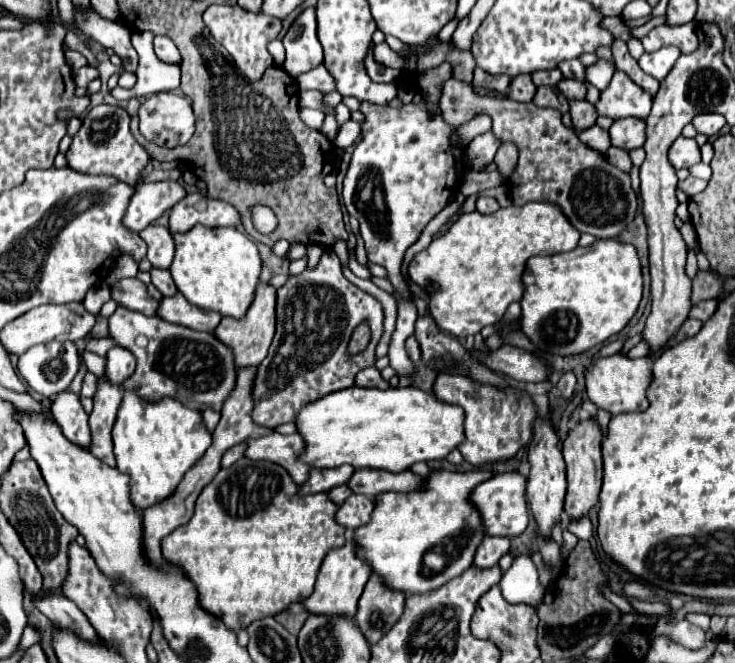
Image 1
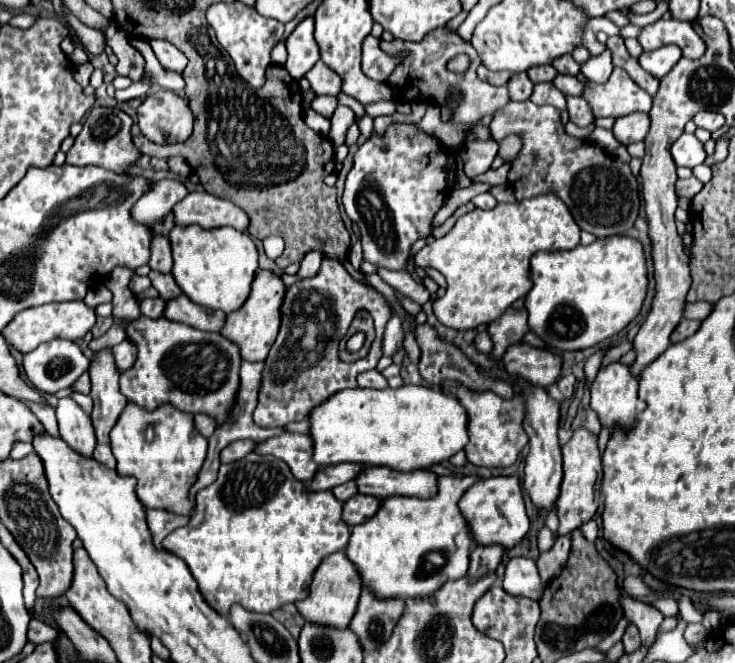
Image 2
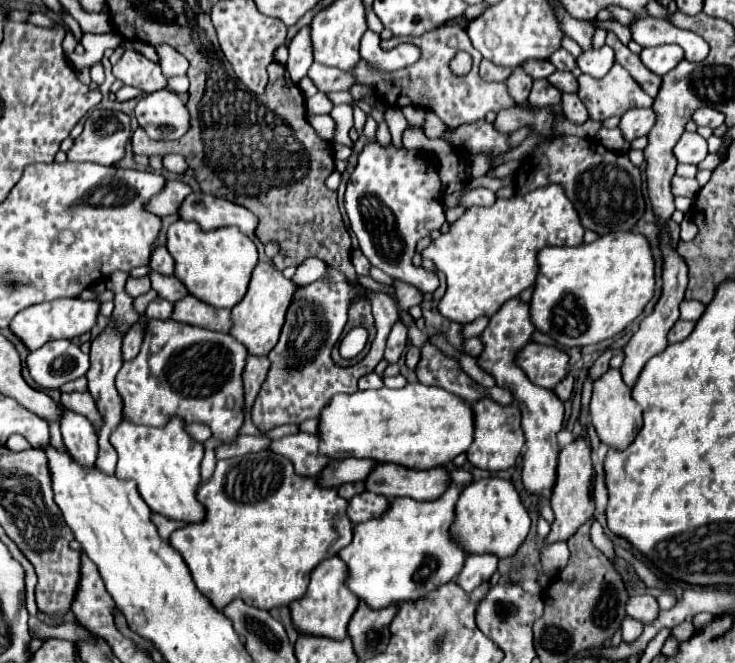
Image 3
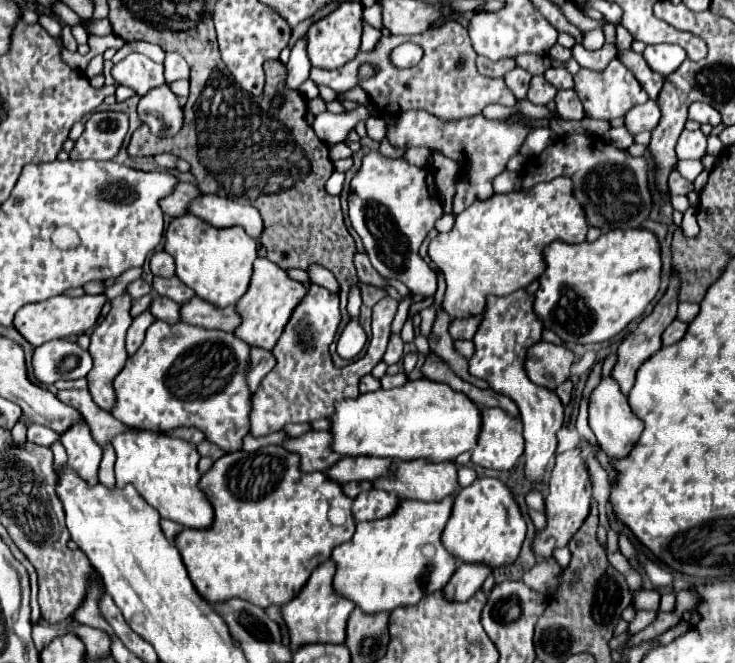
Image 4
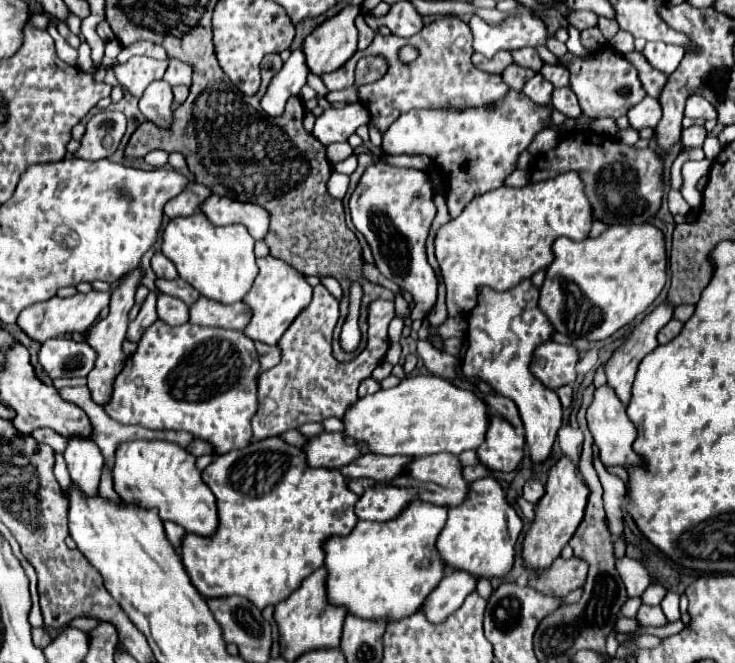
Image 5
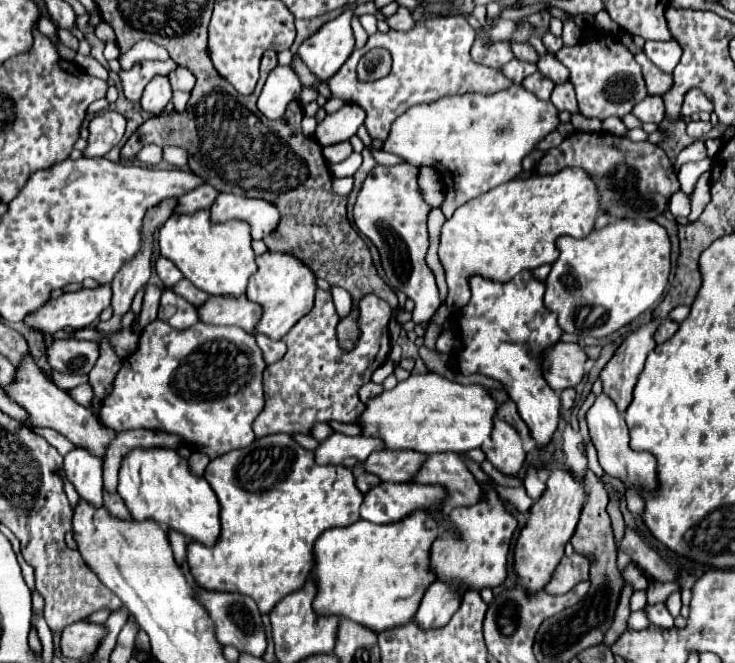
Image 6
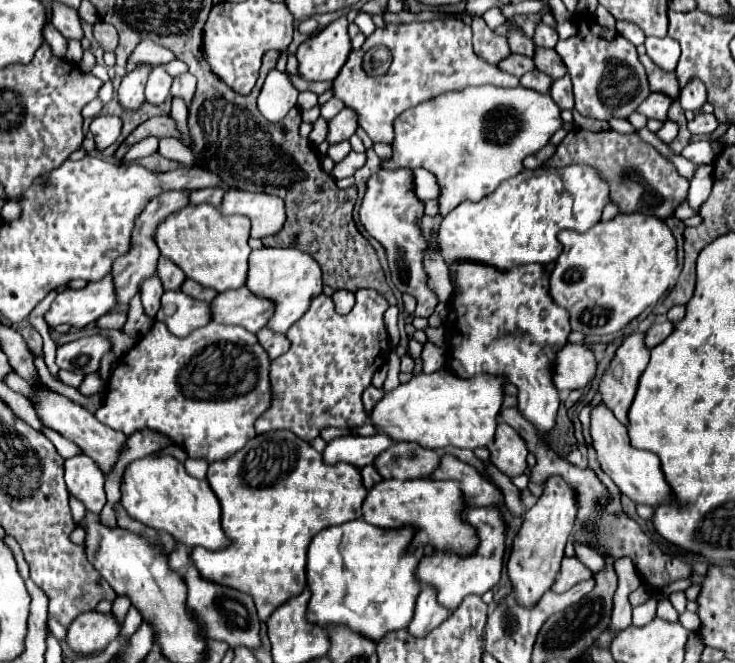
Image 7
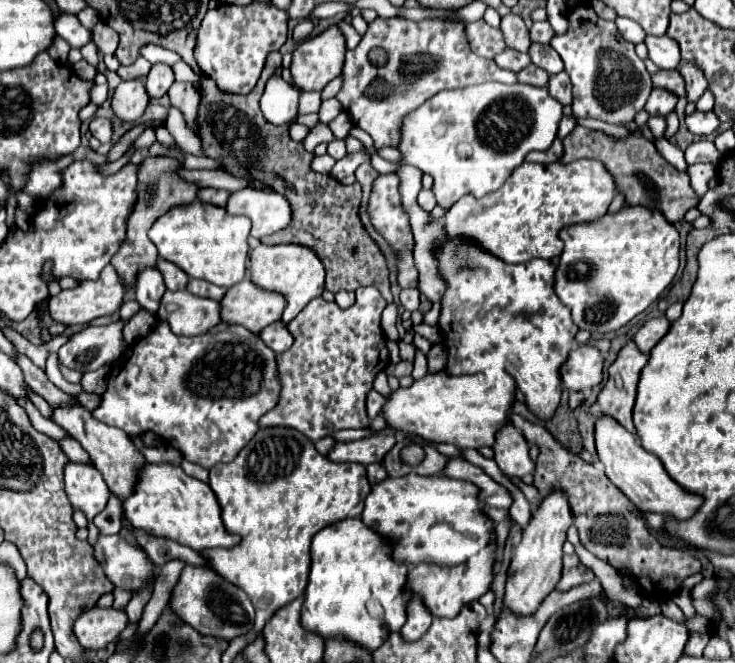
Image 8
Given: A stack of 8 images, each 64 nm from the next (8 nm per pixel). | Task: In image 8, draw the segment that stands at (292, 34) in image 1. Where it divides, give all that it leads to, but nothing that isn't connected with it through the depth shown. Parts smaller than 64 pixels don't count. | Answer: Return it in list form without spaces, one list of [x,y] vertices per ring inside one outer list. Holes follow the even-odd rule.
[[[272,76],[260,100],[260,108],[266,120],[272,124],[290,124],[292,120],[296,120],[298,96],[300,92],[292,84],[284,82],[280,76]]]

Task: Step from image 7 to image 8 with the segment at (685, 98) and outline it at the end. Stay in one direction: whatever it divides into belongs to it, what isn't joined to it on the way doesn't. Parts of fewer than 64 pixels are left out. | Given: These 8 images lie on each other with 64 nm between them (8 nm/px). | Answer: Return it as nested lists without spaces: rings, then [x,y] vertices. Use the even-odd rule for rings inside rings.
[[[680,62],[678,70],[682,72],[684,80],[686,80],[686,92],[688,92],[688,102],[696,102],[702,92],[706,90],[708,82],[706,76],[702,74],[702,70],[698,70],[698,66],[694,66],[692,62]]]

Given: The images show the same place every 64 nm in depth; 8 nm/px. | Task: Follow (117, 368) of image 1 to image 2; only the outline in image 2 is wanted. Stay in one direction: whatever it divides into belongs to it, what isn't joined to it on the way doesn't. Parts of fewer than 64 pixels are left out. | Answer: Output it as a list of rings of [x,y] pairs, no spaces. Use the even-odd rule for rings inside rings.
[[[130,338],[122,340],[122,342],[116,344],[112,350],[114,350],[114,360],[116,360],[116,366],[118,366],[120,372],[128,370],[128,368],[134,364],[134,358],[136,358],[138,348],[136,348],[134,342],[130,342]]]

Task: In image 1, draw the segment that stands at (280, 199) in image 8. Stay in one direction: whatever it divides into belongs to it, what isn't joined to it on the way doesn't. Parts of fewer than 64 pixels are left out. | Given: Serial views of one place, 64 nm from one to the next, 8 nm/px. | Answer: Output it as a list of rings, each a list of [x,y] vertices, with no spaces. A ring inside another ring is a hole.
[[[190,192],[184,200],[180,200],[170,212],[170,232],[186,232],[192,226],[202,224],[208,228],[218,226],[240,226],[240,212],[228,202],[220,202],[208,198],[202,192]]]

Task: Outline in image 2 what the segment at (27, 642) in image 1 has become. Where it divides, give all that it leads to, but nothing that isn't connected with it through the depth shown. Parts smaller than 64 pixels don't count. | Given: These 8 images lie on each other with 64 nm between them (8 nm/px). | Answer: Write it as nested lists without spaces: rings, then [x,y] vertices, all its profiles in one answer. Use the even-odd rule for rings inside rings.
[[[32,618],[32,620],[30,620],[28,640],[34,642],[34,644],[42,644],[42,642],[56,640],[60,634],[62,634],[62,630],[54,628],[54,626],[48,626],[48,624],[44,624],[44,622],[38,620],[38,618]]]

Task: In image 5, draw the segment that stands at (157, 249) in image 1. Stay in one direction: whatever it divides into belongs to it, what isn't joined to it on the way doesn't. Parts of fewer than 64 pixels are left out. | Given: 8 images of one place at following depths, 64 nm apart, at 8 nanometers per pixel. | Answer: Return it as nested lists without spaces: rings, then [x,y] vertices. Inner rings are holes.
[[[160,252],[152,258],[152,270],[154,270],[154,274],[158,278],[166,278],[166,280],[174,280],[178,276],[176,266],[164,254],[160,254]]]

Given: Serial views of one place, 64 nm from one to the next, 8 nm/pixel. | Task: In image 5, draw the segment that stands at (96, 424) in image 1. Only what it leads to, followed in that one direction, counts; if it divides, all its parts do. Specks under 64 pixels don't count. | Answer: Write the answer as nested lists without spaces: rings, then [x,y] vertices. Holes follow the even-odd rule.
[[[140,266],[130,270],[130,274],[124,274],[120,278],[120,284],[118,288],[112,292],[112,300],[110,300],[110,314],[100,320],[96,326],[92,326],[90,334],[88,334],[88,344],[96,350],[98,358],[96,358],[96,366],[90,370],[88,374],[88,388],[92,392],[92,400],[96,404],[106,404],[110,394],[112,394],[112,384],[114,384],[114,378],[120,374],[122,366],[124,366],[124,360],[126,356],[122,354],[122,340],[126,338],[126,328],[128,328],[128,312],[130,308],[134,306],[134,294],[138,290],[138,286],[142,284],[142,270]],[[108,470],[102,472],[102,482],[100,482],[100,494],[104,498],[118,498],[116,490],[114,490],[114,484],[112,484],[112,476]]]

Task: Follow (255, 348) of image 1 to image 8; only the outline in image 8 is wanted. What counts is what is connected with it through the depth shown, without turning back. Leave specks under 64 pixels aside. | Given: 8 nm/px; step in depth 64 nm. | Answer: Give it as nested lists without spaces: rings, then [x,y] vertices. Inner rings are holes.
[[[260,244],[250,252],[250,274],[256,286],[266,290],[276,290],[286,296],[288,306],[282,314],[282,320],[288,324],[298,316],[298,312],[314,298],[318,298],[324,292],[324,266],[318,254],[310,250],[308,246],[296,246],[296,244]]]

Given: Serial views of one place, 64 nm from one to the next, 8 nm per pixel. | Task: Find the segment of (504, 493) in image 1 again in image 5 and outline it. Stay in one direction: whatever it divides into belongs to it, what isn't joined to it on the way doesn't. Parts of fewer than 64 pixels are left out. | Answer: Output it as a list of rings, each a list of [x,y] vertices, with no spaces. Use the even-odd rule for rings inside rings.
[[[482,478],[470,486],[470,496],[464,504],[448,508],[448,522],[436,540],[436,550],[448,570],[466,570],[478,580],[504,578],[514,564],[514,546],[520,532],[522,520],[506,502],[502,486],[494,478]]]

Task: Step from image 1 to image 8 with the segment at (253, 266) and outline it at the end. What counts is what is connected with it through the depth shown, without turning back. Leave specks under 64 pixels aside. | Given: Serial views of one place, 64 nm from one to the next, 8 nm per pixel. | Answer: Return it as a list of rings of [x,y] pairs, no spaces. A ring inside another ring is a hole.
[[[194,200],[190,206],[174,206],[150,228],[150,240],[158,248],[158,256],[174,262],[190,278],[200,278],[218,286],[234,286],[246,276],[250,218],[228,216],[224,208]]]

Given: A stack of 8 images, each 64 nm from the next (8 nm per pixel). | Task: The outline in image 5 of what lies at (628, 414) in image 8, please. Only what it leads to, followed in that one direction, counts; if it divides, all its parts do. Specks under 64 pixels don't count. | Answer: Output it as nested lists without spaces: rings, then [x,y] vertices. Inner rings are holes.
[[[662,302],[658,308],[654,308],[640,326],[622,342],[622,346],[612,354],[612,358],[606,362],[606,386],[610,386],[618,400],[626,406],[630,402],[630,392],[632,392],[632,382],[638,372],[638,364],[646,354],[650,354],[658,342],[656,334],[662,326],[668,324],[672,318],[672,306]]]

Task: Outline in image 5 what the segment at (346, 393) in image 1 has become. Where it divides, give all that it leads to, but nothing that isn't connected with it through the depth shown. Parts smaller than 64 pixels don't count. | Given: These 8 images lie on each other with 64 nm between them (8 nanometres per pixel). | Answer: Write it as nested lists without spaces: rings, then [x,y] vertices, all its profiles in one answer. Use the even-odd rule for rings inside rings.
[[[408,376],[390,390],[378,390],[376,394],[360,398],[348,408],[342,422],[346,424],[344,436],[362,440],[366,452],[388,456],[450,452],[458,456],[464,450],[476,450],[484,442],[488,430],[488,404],[472,390],[458,388],[438,376]]]

